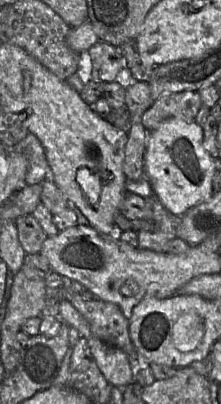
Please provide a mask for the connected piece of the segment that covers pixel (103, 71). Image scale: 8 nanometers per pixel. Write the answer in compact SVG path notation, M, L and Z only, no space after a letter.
M100 40L89 48L87 54L92 65L90 81L114 82L119 72L126 67L119 48L108 42Z

